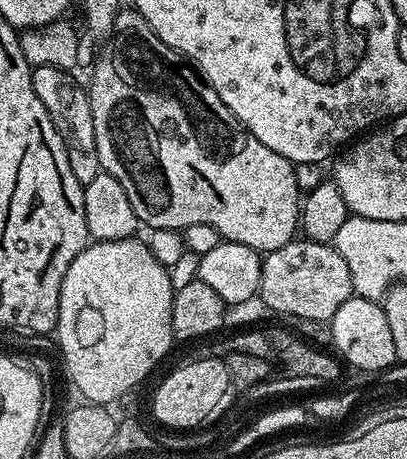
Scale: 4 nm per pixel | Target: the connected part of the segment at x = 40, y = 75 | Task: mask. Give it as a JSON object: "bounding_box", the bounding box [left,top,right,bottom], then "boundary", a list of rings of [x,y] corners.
{"bounding_box":[31,66,103,188],"boundary":[[[36,66],[31,69],[32,88],[36,88],[36,96],[40,96],[40,104],[48,112],[56,132],[60,132],[60,140],[68,152],[68,164],[76,180],[85,188],[92,184],[92,179],[103,173],[100,156],[96,152],[96,128],[92,128],[92,104],[87,87],[73,78],[69,70],[58,67]]]}

